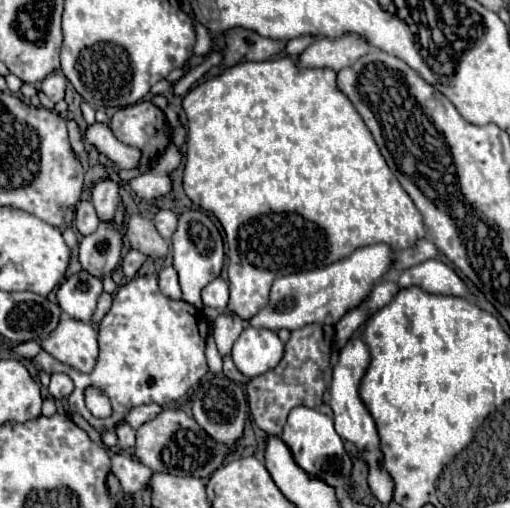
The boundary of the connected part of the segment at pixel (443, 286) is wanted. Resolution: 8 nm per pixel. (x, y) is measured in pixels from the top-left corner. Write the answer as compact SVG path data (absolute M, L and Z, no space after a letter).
M428 259L420 265L414 265L398 277L400 289L412 287L412 285L416 285L428 293L470 297L466 283L456 275L456 271L450 265L442 263L440 259Z

